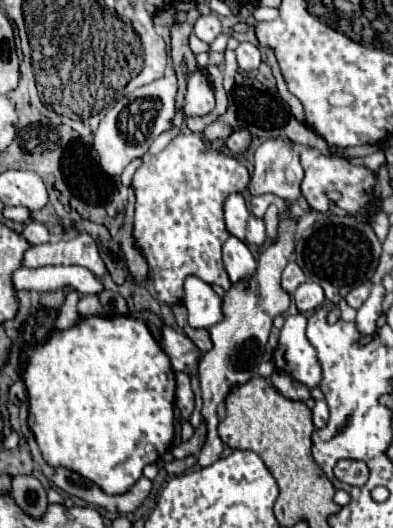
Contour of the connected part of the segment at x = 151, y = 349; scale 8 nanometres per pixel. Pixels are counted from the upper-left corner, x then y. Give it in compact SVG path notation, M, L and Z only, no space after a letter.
M81 316L79 322L67 330L53 330L51 336L43 344L35 346L23 346L23 360L25 370L21 374L25 388L27 388L27 400L29 400L29 428L35 434L35 440L39 444L39 450L49 466L65 466L73 472L89 478L95 482L103 492L107 494L123 494L127 492L141 476L143 468L147 464L157 462L171 446L173 440L173 408L175 408L175 372L169 364L167 354L161 350L157 340L153 338L151 330L143 320L137 320L133 316Z

